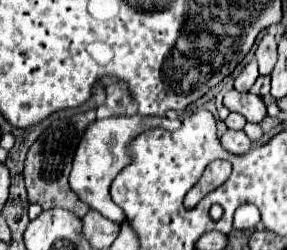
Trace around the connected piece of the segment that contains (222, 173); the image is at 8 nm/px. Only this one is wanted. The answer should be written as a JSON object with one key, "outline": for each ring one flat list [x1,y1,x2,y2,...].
{"outline":[[222,161,210,163,210,165,206,167,202,179,188,191,188,195,184,198,184,206,188,209,196,207,196,205,200,203,200,199,202,199,208,191,218,189,218,187,230,177,230,169,232,169,232,167,230,167,228,163,224,165]]}

